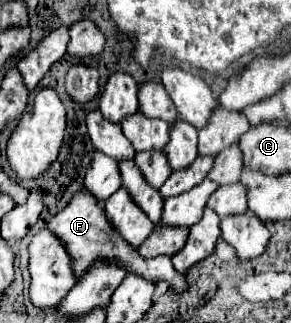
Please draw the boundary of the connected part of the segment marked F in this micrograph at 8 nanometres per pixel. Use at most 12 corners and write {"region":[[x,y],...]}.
{"region":[[87,188],[47,226],[79,278],[93,260],[121,260],[153,282],[187,290],[169,256],[141,256]]}

